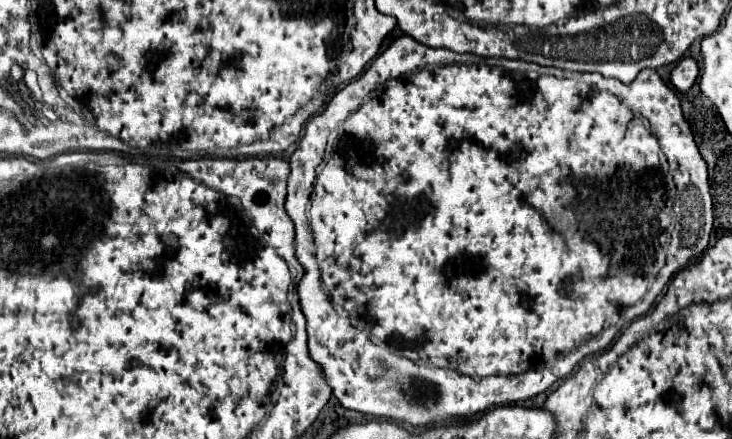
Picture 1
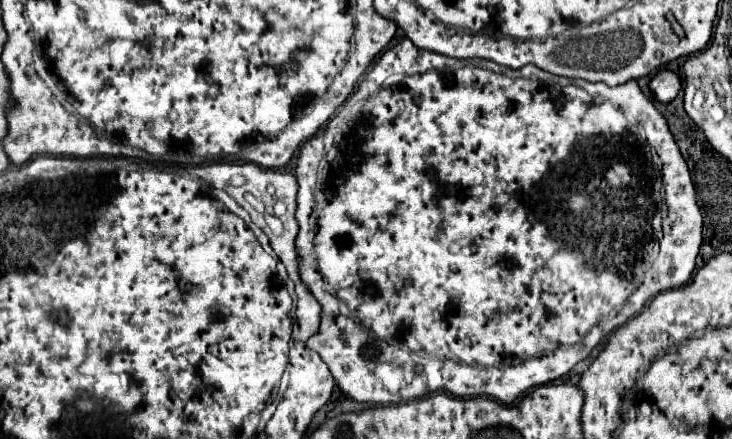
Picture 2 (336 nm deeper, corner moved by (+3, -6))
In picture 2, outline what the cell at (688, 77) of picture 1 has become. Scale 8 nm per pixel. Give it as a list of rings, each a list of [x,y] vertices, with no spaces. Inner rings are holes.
[[[660,70],[650,82],[650,90],[654,92],[654,98],[658,102],[672,102],[678,96],[680,88],[682,88],[682,82],[678,74],[672,70]]]

